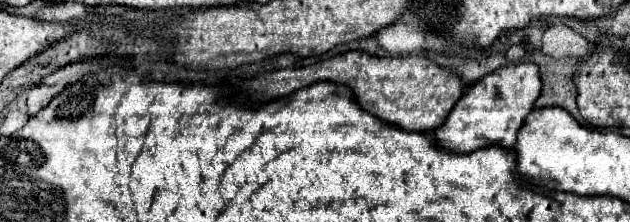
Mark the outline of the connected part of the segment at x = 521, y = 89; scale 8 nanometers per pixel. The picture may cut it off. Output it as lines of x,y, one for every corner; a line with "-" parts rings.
508,63
504,67
498,67
494,73
482,77
462,95
446,121
434,131
434,139
438,139
442,147
454,153
470,153
486,147
488,143
512,149
516,147
522,123
534,109
540,89
542,79
538,75
536,63

